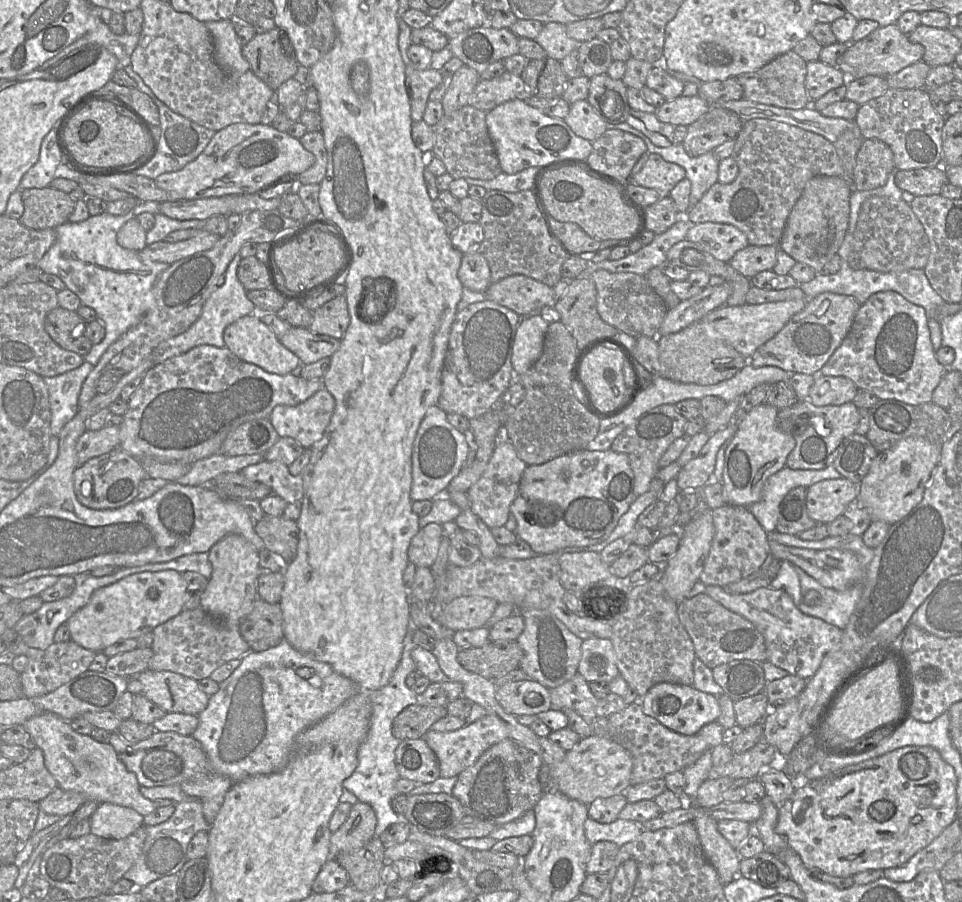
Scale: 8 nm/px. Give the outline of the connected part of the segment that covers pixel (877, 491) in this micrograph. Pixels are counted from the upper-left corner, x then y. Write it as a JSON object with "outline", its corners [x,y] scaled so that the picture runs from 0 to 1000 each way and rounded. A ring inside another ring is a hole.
{"outline":[[[944,484],[914,501],[901,527],[893,535],[893,553],[907,576],[927,582],[941,573],[959,552],[960,544],[977,509],[979,492],[958,484]]]}

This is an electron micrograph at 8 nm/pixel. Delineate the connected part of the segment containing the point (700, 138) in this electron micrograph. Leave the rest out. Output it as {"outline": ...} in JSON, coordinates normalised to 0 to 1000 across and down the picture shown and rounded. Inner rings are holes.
{"outline":[[[739,118],[733,126],[714,140],[709,162],[717,174],[740,169],[751,159],[764,154],[772,134],[760,122]]]}

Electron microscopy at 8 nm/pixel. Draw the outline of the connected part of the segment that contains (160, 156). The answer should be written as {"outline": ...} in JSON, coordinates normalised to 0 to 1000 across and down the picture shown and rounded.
{"outline":[[[136,72],[130,73],[128,78],[142,92],[142,99],[154,105],[162,115],[166,127],[166,141],[159,141],[161,149],[163,149],[163,145],[165,149],[164,160],[163,150],[160,153],[160,171],[152,182],[136,191],[140,194],[151,195],[160,200],[169,192],[188,188],[193,182],[204,176],[211,169],[225,145],[209,140],[177,121],[161,106],[148,86],[138,78]]]}

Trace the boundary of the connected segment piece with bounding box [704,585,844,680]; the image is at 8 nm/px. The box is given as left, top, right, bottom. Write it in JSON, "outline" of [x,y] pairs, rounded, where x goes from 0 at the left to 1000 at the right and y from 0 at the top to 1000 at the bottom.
{"outline":[[[736,649],[734,660],[757,676],[785,693],[795,710],[797,732],[822,748],[841,754],[852,741],[858,727],[876,707],[877,698],[853,686],[836,681],[815,654],[789,652],[777,659],[761,659],[748,650]]]}

